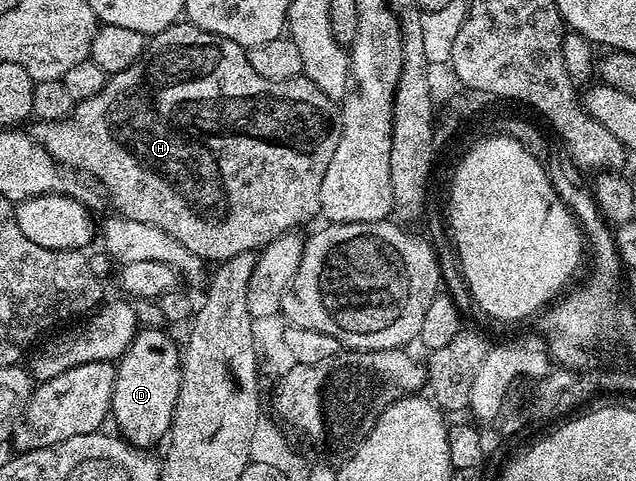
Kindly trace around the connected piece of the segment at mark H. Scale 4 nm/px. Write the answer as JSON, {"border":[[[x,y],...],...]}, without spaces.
{"border":[[[178,22],[167,30],[156,32],[146,43],[144,54],[131,66],[127,66],[127,70],[112,73],[106,79],[103,90],[95,94],[95,98],[76,101],[70,116],[46,123],[44,128],[43,143],[47,154],[51,154],[51,158],[55,158],[58,164],[76,168],[78,172],[96,181],[102,189],[105,187],[117,207],[114,209],[120,215],[171,234],[175,242],[187,246],[187,250],[191,250],[203,262],[220,262],[235,258],[235,254],[260,250],[275,237],[300,229],[300,224],[307,223],[313,215],[316,217],[320,213],[319,190],[323,190],[323,174],[327,174],[335,146],[339,146],[341,110],[338,101],[323,94],[323,90],[319,90],[319,86],[315,86],[315,82],[311,82],[304,74],[293,80],[271,82],[271,78],[255,74],[255,66],[251,66],[248,51],[231,42],[231,38],[223,38],[188,22]]]}

